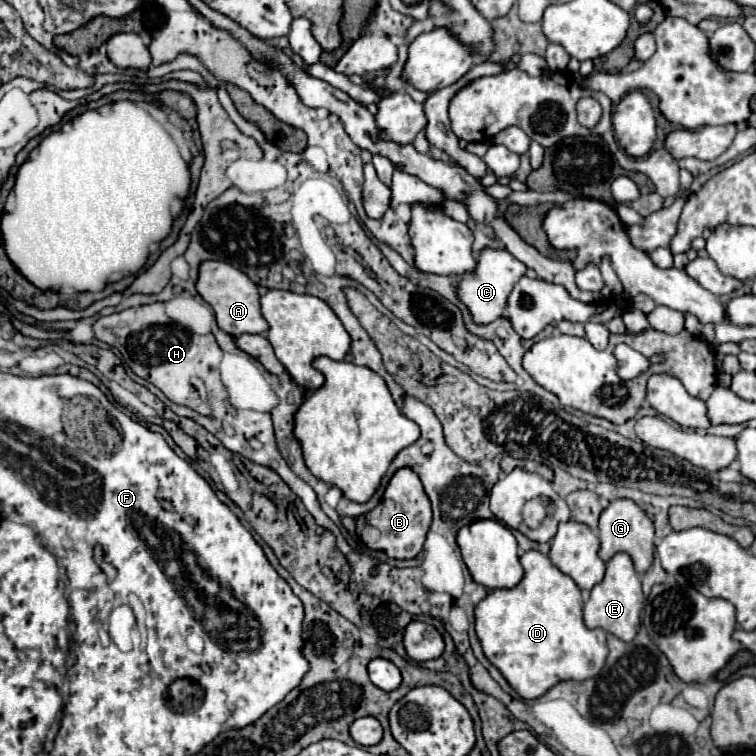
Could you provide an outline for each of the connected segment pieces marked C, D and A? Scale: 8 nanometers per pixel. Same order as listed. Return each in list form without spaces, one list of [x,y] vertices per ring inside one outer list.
[[[484,249],[478,255],[478,265],[476,271],[468,277],[462,279],[458,295],[460,299],[466,303],[466,307],[470,309],[472,317],[476,323],[486,325],[498,317],[502,317],[506,303],[508,303],[508,295],[514,287],[514,283],[526,273],[526,265],[522,261],[518,261],[512,253],[508,253],[506,249]]]
[[[526,551],[520,557],[524,579],[514,589],[494,589],[476,605],[476,633],[484,655],[500,669],[506,681],[522,699],[538,699],[560,681],[586,681],[600,673],[608,657],[606,633],[588,629],[582,621],[582,593],[572,577],[556,569],[540,551]]]
[[[204,261],[200,265],[200,277],[198,277],[198,293],[204,297],[206,303],[212,305],[218,327],[226,333],[238,337],[242,333],[266,333],[270,325],[260,313],[260,291],[258,285],[240,269],[232,267],[224,261]]]

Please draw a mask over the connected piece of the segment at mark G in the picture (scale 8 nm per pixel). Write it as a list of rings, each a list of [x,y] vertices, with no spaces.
[[[614,499],[610,505],[600,513],[600,525],[598,525],[598,535],[600,535],[600,557],[608,561],[614,557],[614,553],[626,551],[638,573],[644,573],[654,559],[654,525],[648,519],[648,515],[632,501],[632,499]]]

